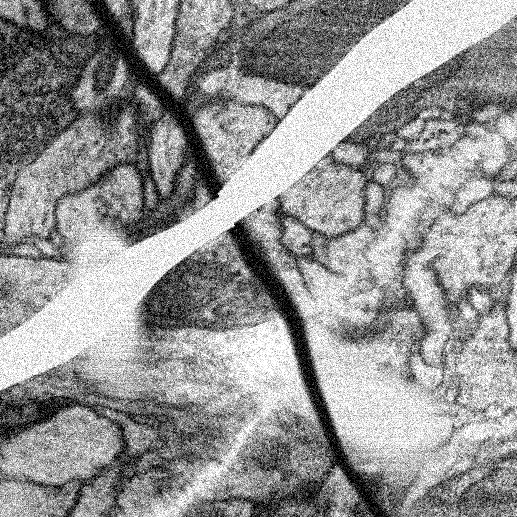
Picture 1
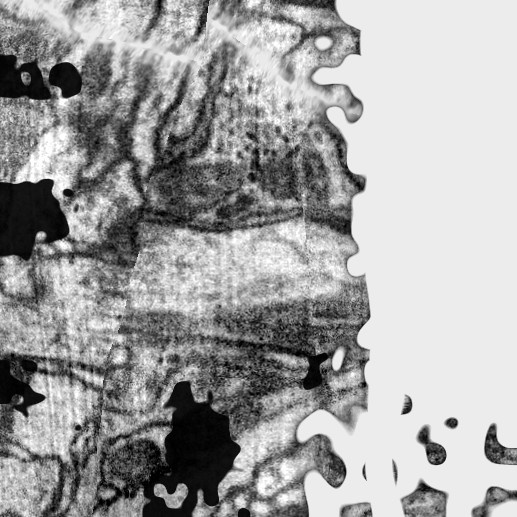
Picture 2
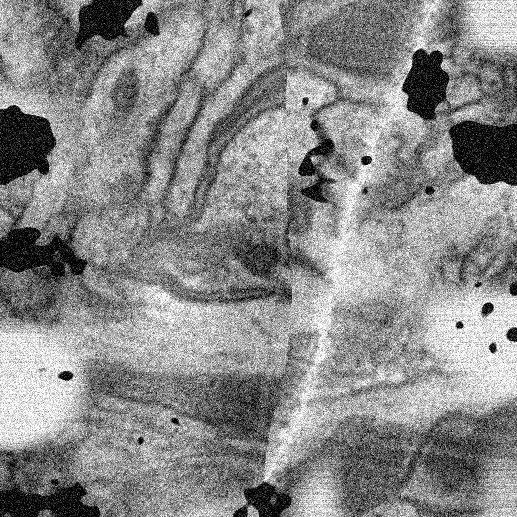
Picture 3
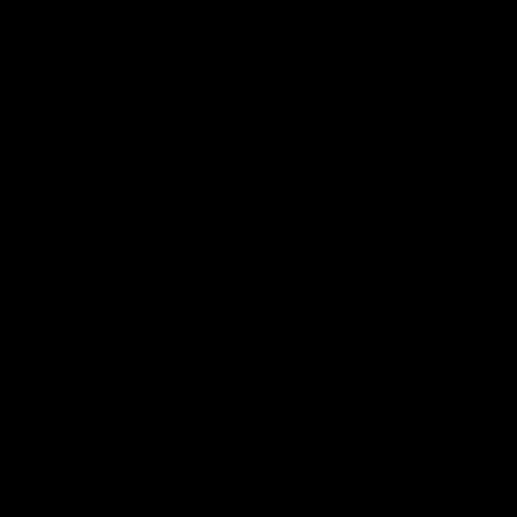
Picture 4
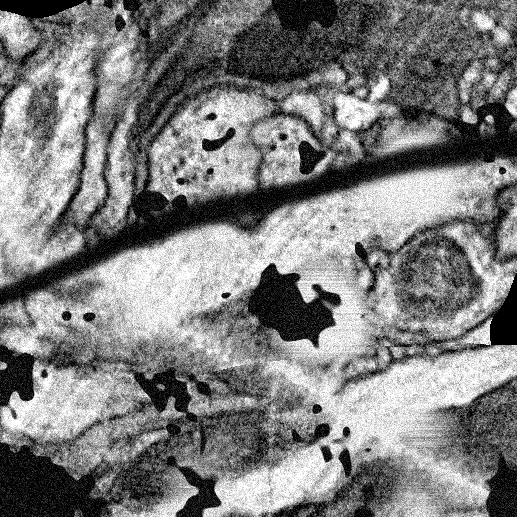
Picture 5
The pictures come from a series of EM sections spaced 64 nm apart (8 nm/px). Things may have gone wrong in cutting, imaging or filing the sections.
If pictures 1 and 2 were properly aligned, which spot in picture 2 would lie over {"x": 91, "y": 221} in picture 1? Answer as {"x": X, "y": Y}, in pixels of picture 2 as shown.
{"x": 93, "y": 209}

